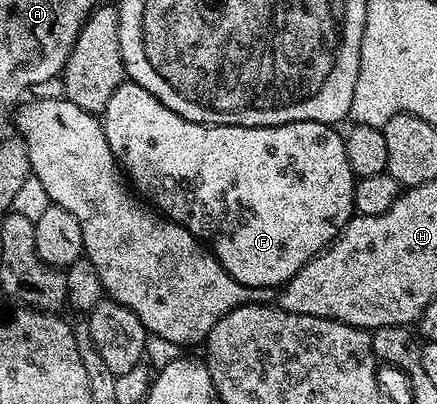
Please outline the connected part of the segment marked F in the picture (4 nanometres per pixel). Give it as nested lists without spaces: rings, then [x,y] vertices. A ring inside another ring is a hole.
[[[131,81],[120,83],[118,89],[114,89],[114,97],[110,97],[110,101],[102,112],[102,122],[106,141],[110,141],[110,149],[114,153],[116,162],[120,164],[131,186],[149,204],[159,208],[173,223],[181,223],[191,235],[195,235],[197,239],[207,244],[216,260],[226,269],[226,273],[230,273],[230,277],[237,279],[246,288],[283,288],[284,284],[289,283],[315,255],[320,254],[325,247],[329,247],[340,236],[343,227],[352,220],[357,178],[352,174],[350,161],[346,161],[344,135],[336,132],[335,126],[314,121],[283,123],[277,127],[217,127],[206,123],[195,123],[186,121],[178,113],[166,109],[166,105],[158,101],[158,97],[142,89],[142,85]]]

